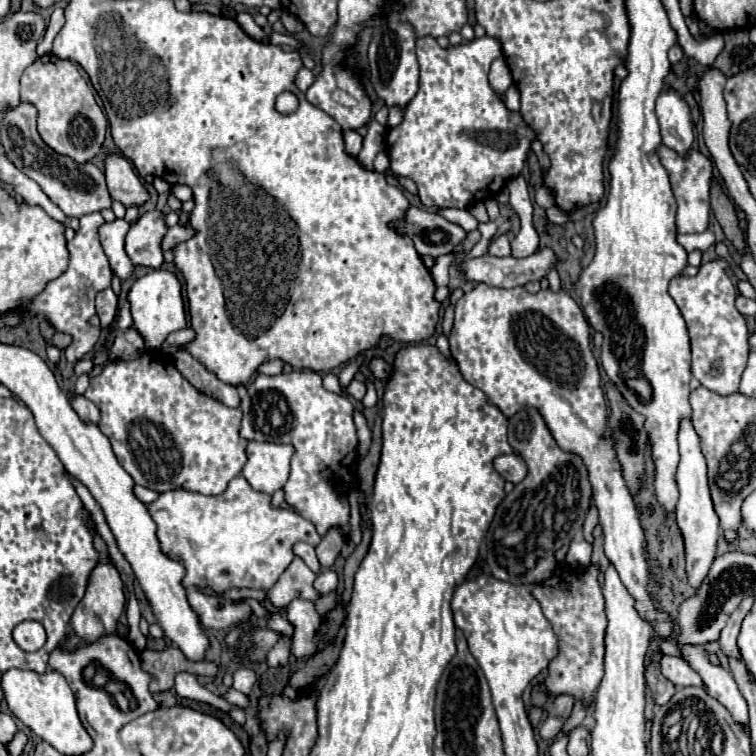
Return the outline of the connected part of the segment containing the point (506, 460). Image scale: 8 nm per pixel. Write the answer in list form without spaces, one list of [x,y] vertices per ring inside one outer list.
[[[501,455],[495,459],[495,469],[511,483],[519,483],[527,475],[527,465],[519,455]]]

